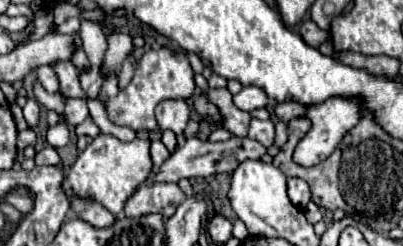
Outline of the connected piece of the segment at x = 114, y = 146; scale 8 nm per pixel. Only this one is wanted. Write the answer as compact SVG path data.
M98 134L92 140L92 144L76 158L66 180L72 192L82 200L92 198L94 202L100 202L110 212L118 214L124 210L124 204L134 194L134 190L146 182L150 172L152 172L152 160L150 160L148 140L136 138L132 142L122 142L114 136Z

